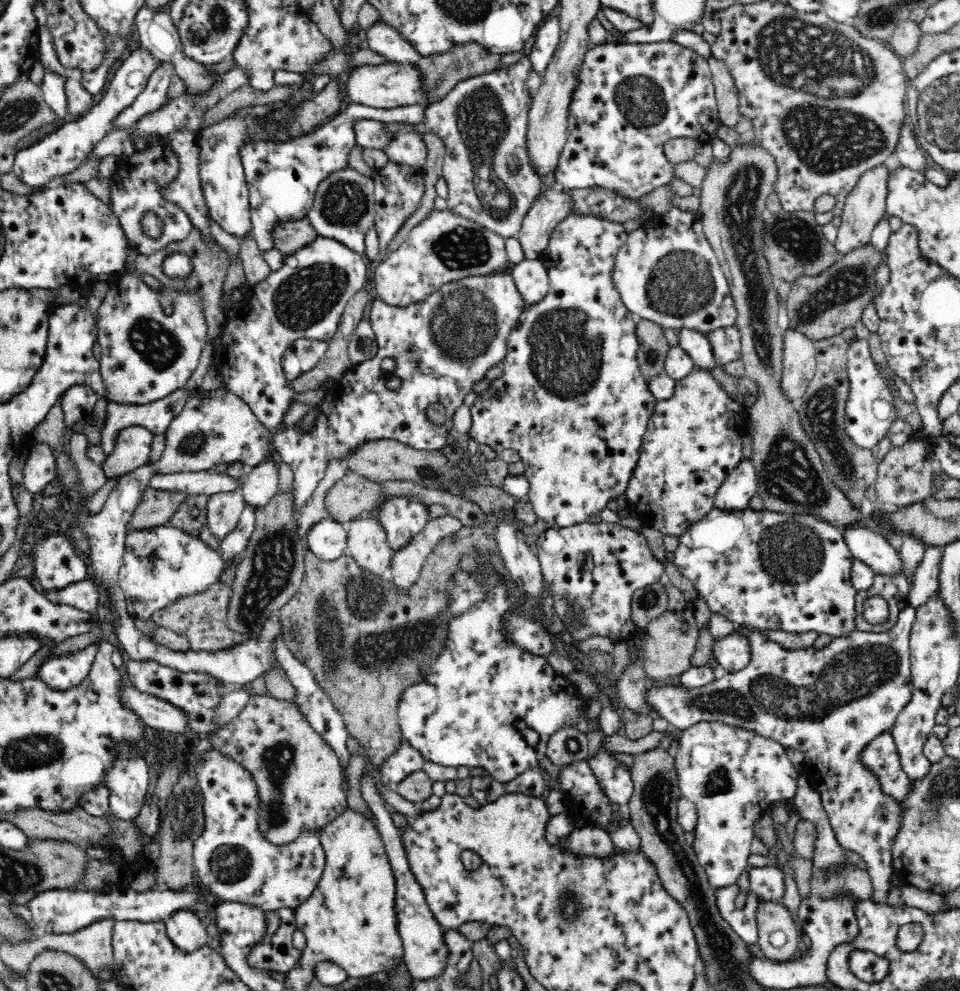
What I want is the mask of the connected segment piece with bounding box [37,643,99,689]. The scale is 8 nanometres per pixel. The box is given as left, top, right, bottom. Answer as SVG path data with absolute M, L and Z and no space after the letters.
M94 643L77 653L48 657L37 670L37 676L42 677L51 688L72 688L88 676L98 648L98 643Z

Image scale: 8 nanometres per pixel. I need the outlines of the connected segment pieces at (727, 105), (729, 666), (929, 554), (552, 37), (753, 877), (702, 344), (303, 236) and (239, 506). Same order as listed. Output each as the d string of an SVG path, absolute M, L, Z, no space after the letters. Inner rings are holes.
M710 56L707 59L711 68L713 85L715 86L715 97L720 113L722 124L728 127L735 127L740 120L739 100L734 86L734 79L728 72L724 62Z
M740 627L722 638L714 639L712 650L717 664L729 673L742 670L751 659L750 639L740 631Z
M926 547L924 556L916 568L914 578L909 581L909 601L915 609L925 605L940 586L940 560L938 547Z
M555 13L536 32L533 47L528 54L531 61L531 70L535 70L541 75L543 74L556 52L560 39L560 20L557 17L557 13Z
M771 865L749 868L749 890L766 902L781 901L784 896L784 873Z
M682 328L679 333L679 346L695 363L697 370L710 371L718 368L707 335L696 330Z
M290 220L275 230L274 249L284 254L292 254L314 242L318 233L312 229L309 220Z
M224 491L209 495L207 518L210 533L222 540L236 528L241 512L247 506L240 491Z

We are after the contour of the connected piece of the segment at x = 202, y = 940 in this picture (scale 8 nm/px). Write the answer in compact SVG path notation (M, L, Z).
M177 909L168 916L165 925L168 938L182 952L196 952L211 939L206 925L192 909Z

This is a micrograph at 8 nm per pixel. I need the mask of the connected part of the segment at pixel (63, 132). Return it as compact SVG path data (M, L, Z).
M141 47L132 51L130 56L124 59L122 65L115 71L98 106L94 105L84 114L84 118L78 119L78 122L67 122L65 120L62 128L58 126L58 130L48 134L44 140L40 140L38 144L34 143L34 146L30 146L26 150L17 152L13 162L14 174L24 184L32 188L40 188L54 182L63 174L70 174L70 172L84 164L87 156L95 150L95 144L114 130L116 116L126 107L130 107L132 101L146 88L150 74L158 66L160 66L160 60L152 56L148 49Z

